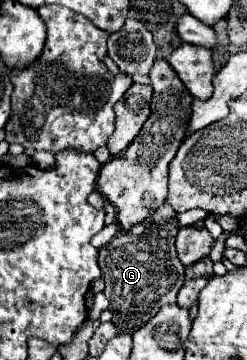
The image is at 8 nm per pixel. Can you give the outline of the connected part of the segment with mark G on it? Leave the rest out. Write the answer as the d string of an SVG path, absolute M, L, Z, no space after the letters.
M168 218L162 224L148 224L142 236L126 240L126 234L120 234L100 248L98 262L106 282L104 294L110 300L108 310L112 312L112 322L118 326L118 334L134 330L158 314L162 306L176 302L176 294L184 284L184 266L174 246L176 234L178 226Z

